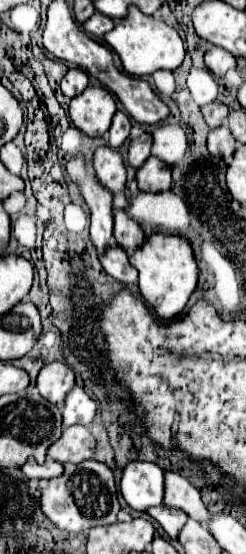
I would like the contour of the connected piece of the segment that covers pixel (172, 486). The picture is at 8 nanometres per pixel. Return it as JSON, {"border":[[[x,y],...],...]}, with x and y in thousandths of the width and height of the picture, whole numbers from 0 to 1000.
{"border":[[[675,852],[675,895],[667,913],[748,921],[772,935],[813,942],[821,949],[846,949],[846,921],[813,899],[813,888],[732,856]]]}

